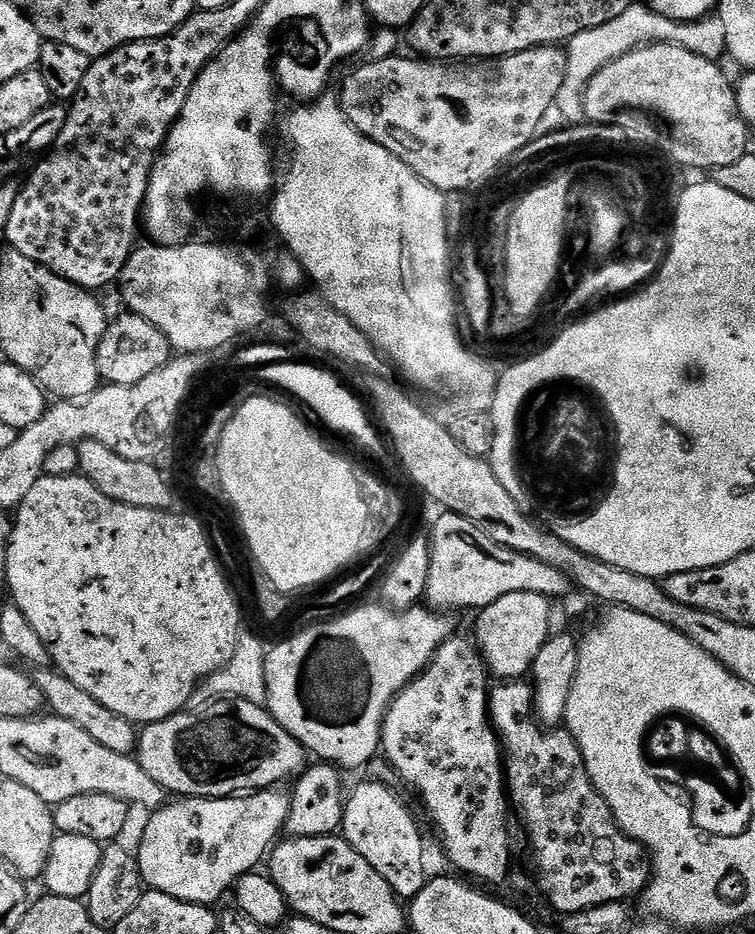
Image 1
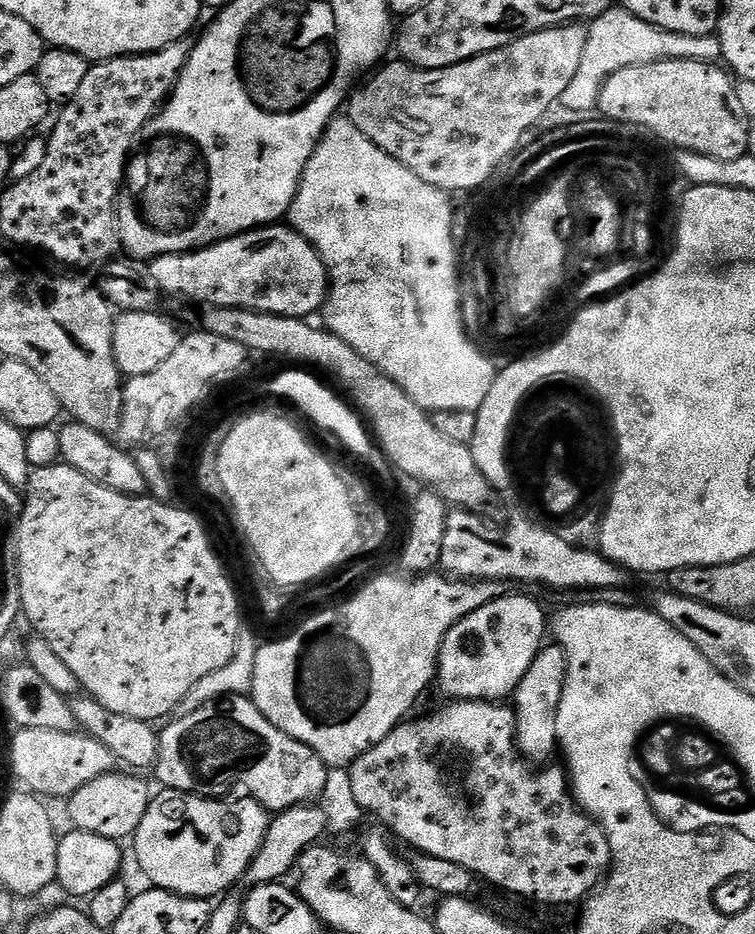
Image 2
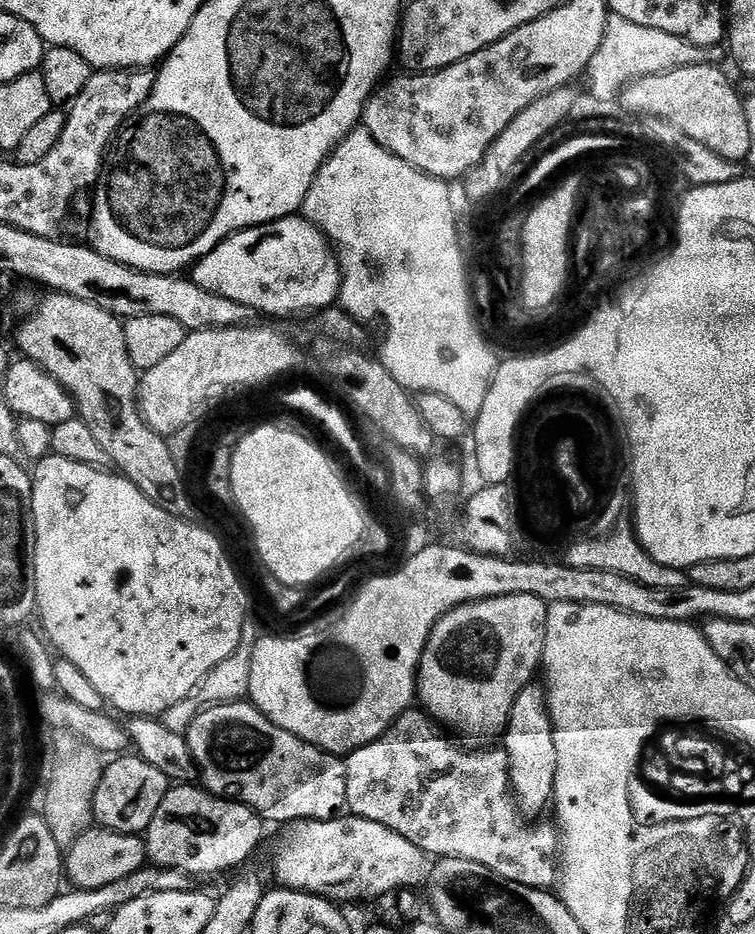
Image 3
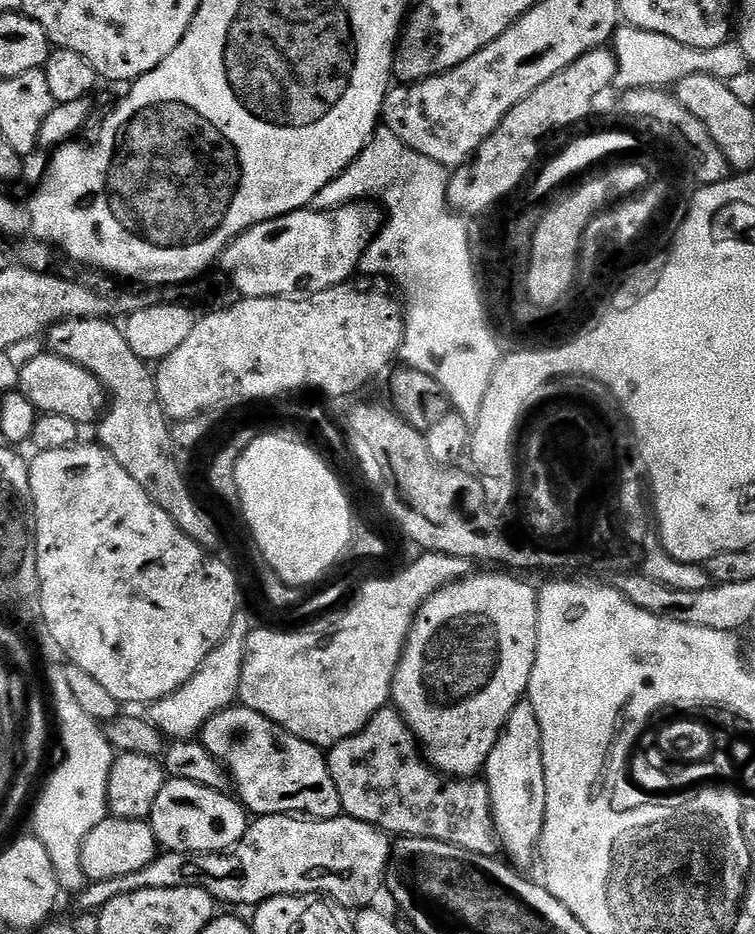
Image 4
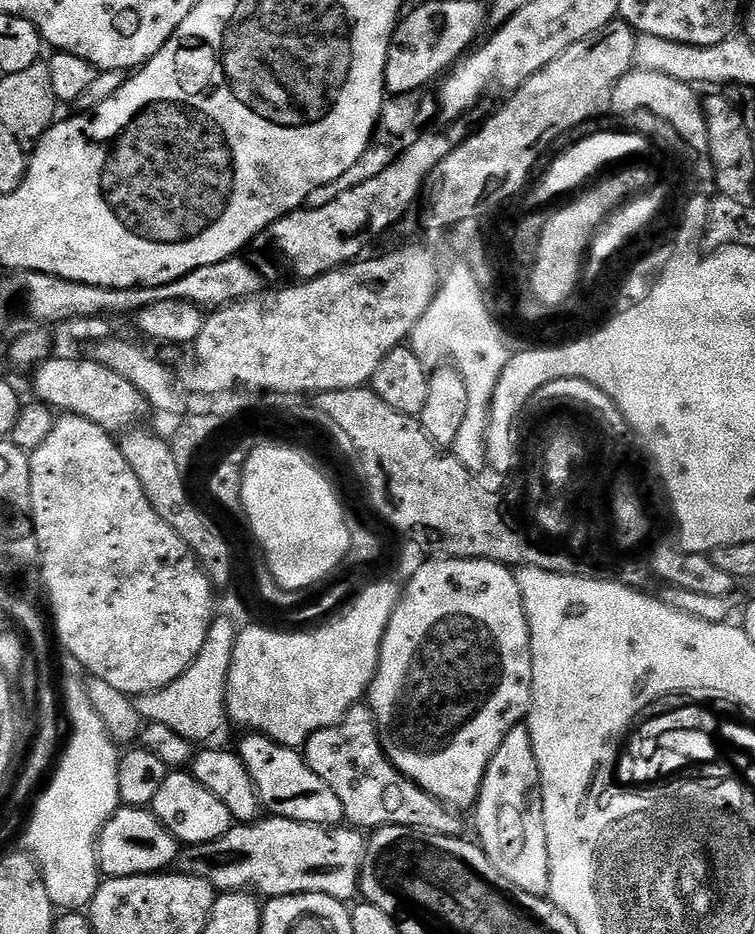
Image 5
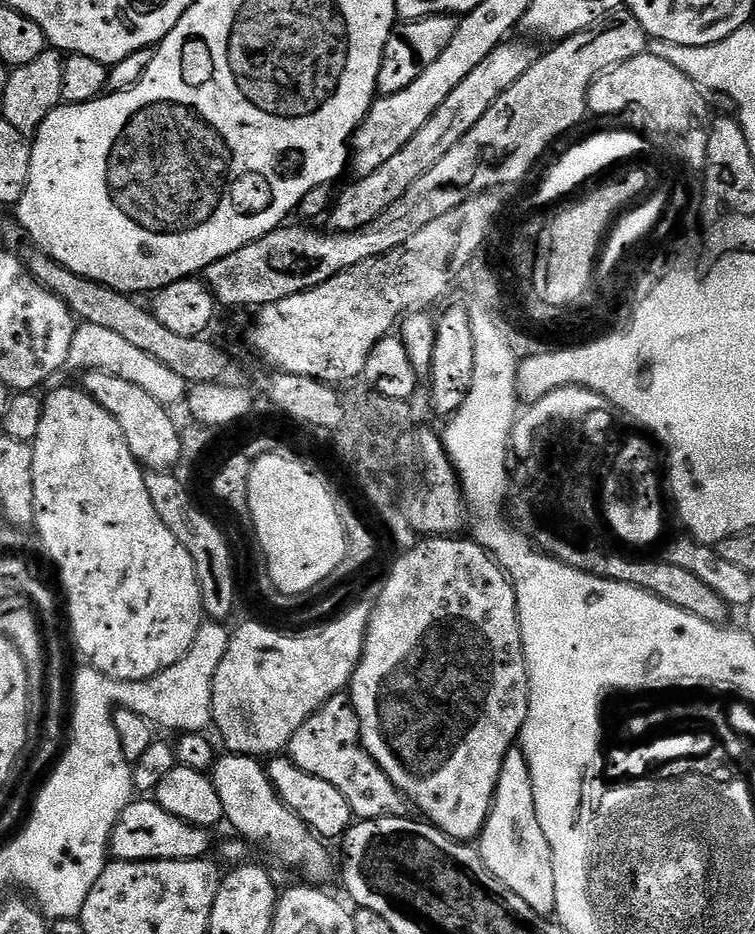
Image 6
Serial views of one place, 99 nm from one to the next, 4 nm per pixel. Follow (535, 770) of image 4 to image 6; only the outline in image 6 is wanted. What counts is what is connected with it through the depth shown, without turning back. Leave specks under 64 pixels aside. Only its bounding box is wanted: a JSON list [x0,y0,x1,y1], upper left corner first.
[478,746,555,914]

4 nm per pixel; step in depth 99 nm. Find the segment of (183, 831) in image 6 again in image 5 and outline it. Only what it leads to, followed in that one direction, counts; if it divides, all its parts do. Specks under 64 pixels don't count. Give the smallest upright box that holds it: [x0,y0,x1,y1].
[96,806,181,877]

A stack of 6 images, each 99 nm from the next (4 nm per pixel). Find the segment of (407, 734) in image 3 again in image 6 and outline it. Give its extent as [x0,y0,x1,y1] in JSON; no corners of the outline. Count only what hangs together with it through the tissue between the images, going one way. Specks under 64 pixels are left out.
[286,695,405,820]

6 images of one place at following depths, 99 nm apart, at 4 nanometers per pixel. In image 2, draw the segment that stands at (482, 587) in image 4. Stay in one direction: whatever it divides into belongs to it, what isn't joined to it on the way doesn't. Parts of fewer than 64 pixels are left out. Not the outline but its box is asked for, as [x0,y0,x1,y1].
[438,596,544,702]

